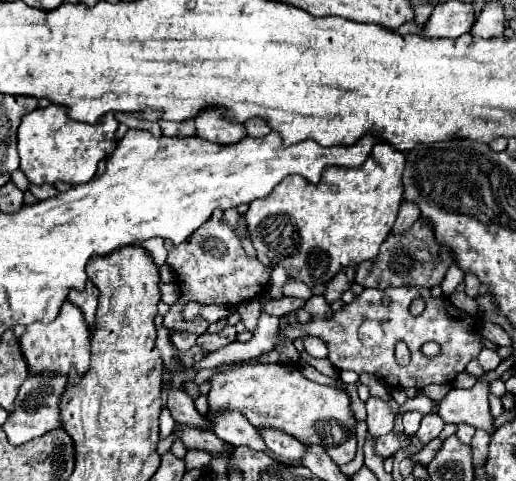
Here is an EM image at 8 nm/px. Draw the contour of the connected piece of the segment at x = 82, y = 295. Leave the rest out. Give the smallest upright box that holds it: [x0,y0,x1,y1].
[67,280,97,330]

